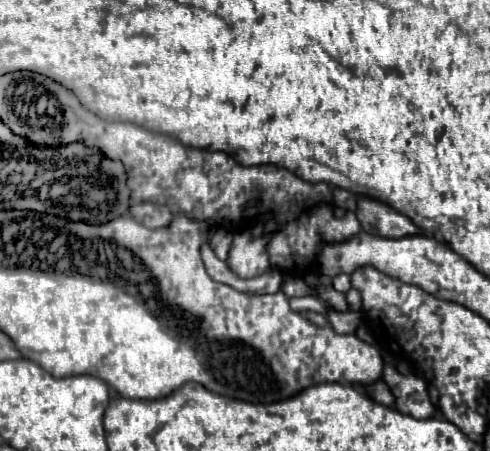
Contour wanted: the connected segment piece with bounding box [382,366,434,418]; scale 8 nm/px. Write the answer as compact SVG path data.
M384 366L382 378L396 396L396 410L412 414L414 418L430 418L434 414L426 382L420 376L400 374L394 366Z

